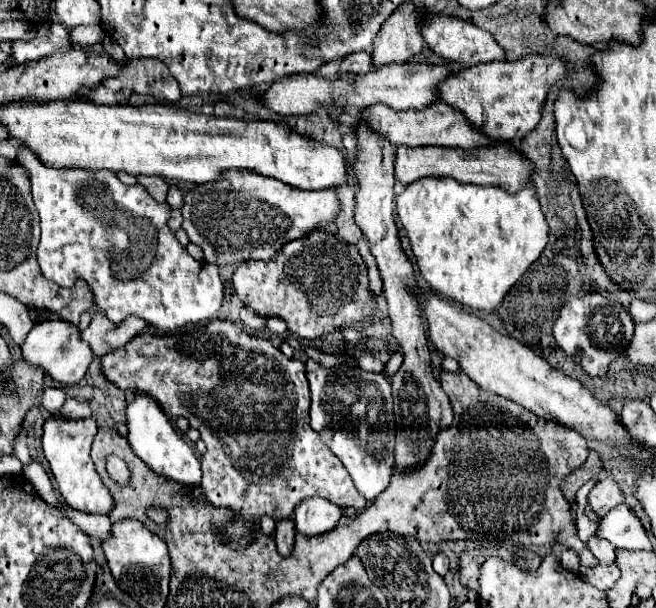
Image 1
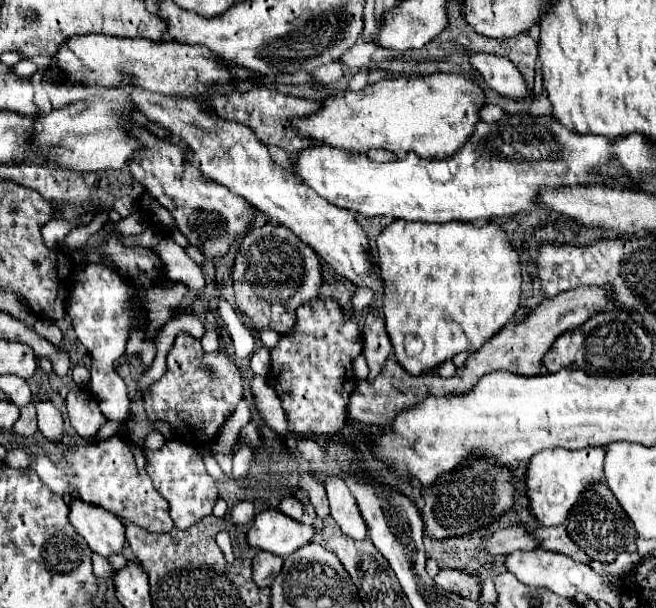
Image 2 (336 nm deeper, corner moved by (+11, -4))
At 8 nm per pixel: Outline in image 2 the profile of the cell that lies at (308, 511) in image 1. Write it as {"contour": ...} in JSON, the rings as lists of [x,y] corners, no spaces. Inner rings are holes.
{"contour":[[[266,508],[256,514],[254,522],[248,530],[248,544],[272,552],[276,556],[288,558],[298,548],[310,544],[314,538],[314,528],[310,524],[302,524],[278,508]]]}

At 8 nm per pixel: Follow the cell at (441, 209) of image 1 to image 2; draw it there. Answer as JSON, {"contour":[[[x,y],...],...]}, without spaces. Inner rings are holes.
{"contour":[[[394,220],[380,232],[376,242],[380,254],[380,272],[384,274],[386,284],[386,332],[394,346],[396,360],[410,374],[432,370],[434,366],[450,360],[458,352],[476,352],[488,338],[492,338],[502,326],[506,326],[520,308],[520,254],[516,252],[506,232],[494,222],[474,226],[470,222],[426,224]]]}

